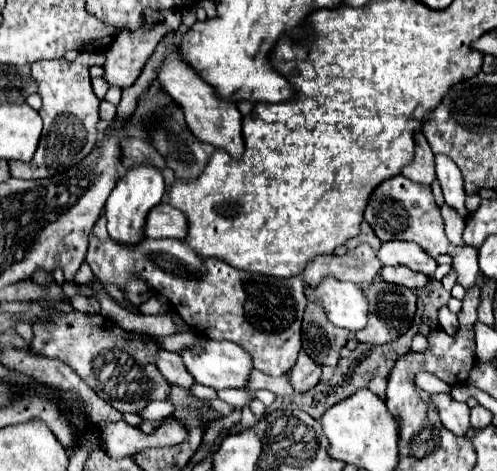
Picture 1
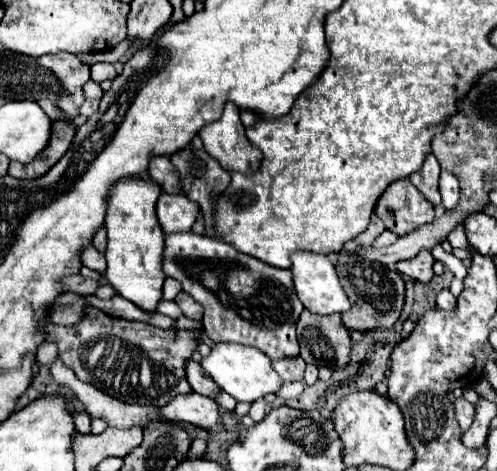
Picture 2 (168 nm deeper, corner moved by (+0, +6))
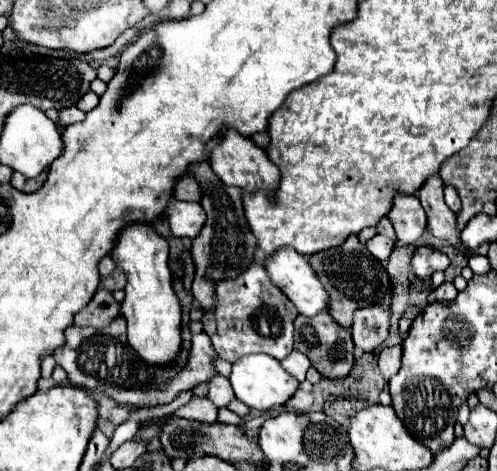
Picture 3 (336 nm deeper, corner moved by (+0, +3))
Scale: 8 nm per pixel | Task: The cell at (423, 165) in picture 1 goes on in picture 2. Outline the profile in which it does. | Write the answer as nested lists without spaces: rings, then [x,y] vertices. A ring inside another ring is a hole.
[[[428,154],[422,170],[410,176],[410,182],[422,192],[422,196],[432,206],[440,206],[442,204],[440,192],[438,192],[438,178],[440,178],[440,166],[438,166],[438,160],[432,154]]]

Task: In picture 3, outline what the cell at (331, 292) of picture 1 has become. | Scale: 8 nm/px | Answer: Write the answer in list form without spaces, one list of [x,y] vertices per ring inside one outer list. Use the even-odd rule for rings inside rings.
[[[282,247],[272,259],[264,261],[264,267],[272,283],[296,305],[300,315],[312,317],[320,311],[328,311],[328,291],[324,291],[324,285],[316,279],[308,257],[298,255],[292,247]]]

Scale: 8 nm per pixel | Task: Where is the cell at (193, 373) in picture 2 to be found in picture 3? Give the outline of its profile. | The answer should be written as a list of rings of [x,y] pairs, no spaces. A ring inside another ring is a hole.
[[[214,375],[210,381],[206,381],[208,385],[208,399],[218,407],[226,407],[232,399],[234,399],[234,391],[232,391],[232,385],[228,383],[228,379],[224,375]]]

